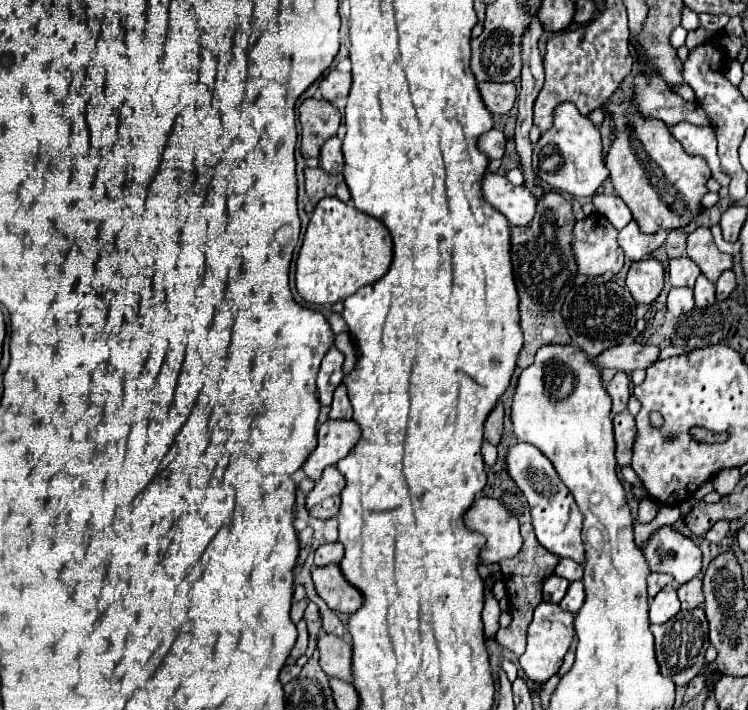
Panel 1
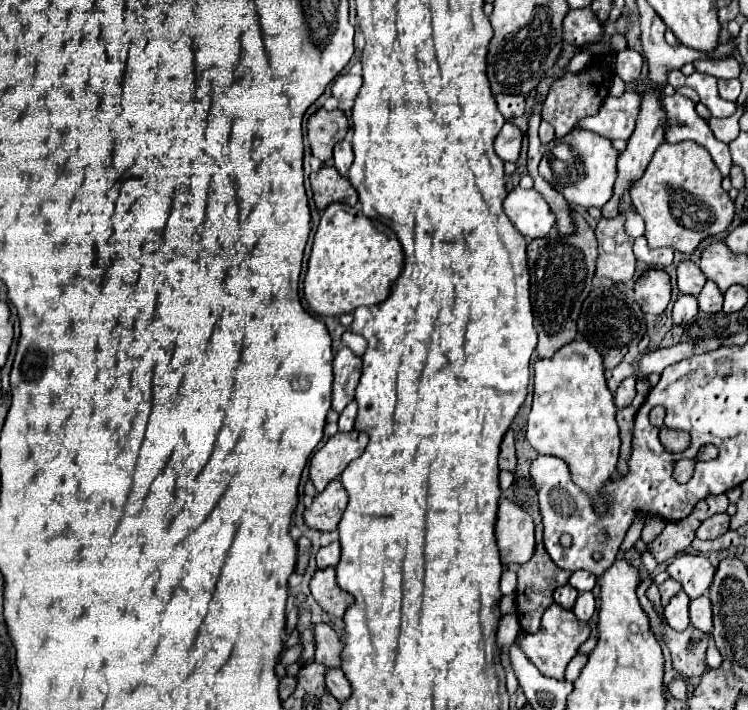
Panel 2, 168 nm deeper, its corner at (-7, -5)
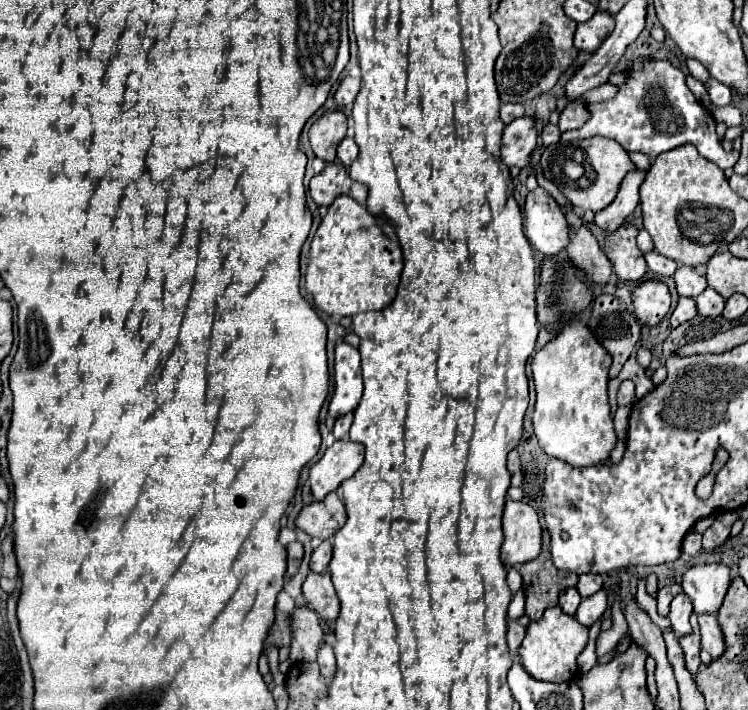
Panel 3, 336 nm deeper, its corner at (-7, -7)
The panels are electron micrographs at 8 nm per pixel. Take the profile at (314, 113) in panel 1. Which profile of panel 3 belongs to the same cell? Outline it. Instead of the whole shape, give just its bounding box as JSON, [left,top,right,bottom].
[309,110,347,162]

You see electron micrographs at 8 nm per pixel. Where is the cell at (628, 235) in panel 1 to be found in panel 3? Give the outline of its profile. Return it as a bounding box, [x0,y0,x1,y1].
[645,252,677,276]

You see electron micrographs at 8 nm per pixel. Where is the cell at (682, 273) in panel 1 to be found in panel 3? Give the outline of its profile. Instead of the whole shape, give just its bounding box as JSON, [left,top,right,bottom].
[673,266,707,298]

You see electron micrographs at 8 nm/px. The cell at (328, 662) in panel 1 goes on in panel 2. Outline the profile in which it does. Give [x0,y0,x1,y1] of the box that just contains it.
[315,622,343,668]

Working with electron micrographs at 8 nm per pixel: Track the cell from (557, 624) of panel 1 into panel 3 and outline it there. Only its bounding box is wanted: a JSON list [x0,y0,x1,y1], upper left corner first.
[519,606,587,682]

